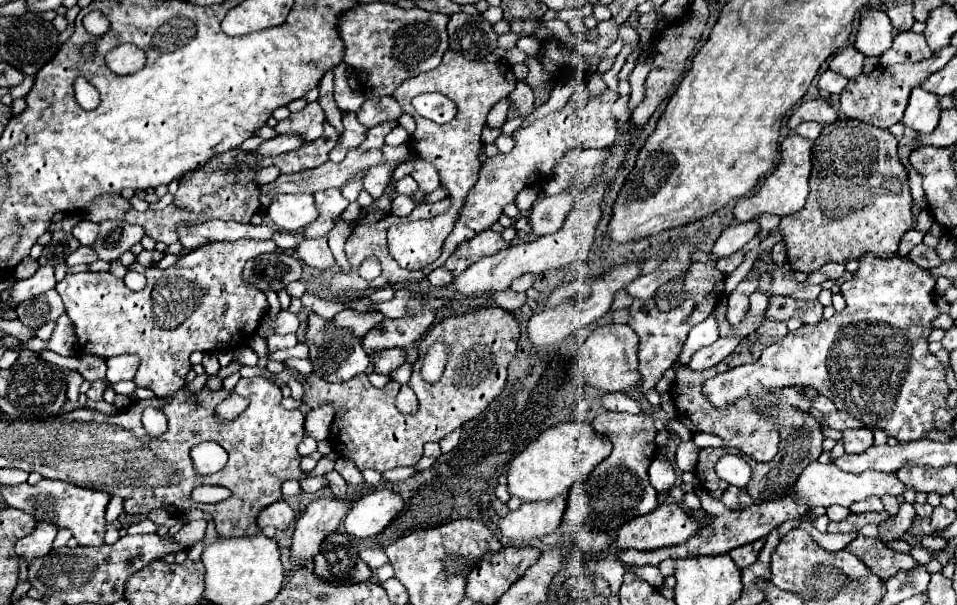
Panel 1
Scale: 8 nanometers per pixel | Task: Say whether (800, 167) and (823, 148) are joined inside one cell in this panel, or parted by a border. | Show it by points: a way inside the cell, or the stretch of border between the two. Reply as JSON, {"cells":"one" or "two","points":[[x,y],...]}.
{"cells":"two","points":[[781,217],[792,215],[796,212],[799,212],[804,207],[806,198],[810,193],[809,179],[812,169],[811,159],[813,141]]}

